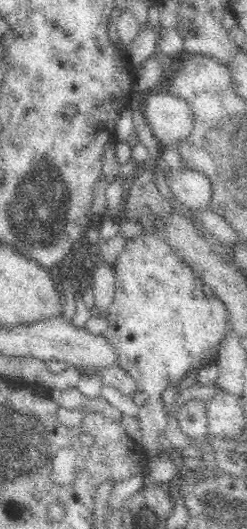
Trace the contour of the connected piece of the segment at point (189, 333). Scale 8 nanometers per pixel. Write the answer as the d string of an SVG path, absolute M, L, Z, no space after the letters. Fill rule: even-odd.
M149 166L138 168L137 172L129 180L126 187L123 218L124 220L138 221L138 223L142 225L142 231L140 235L128 239L128 242L126 242L124 248L120 250L118 256L116 256L112 264L115 272L115 294L111 305L106 310L108 328L106 328L106 330L104 330L102 333L103 338L106 339L108 344L112 346L112 349L116 351L116 361L118 361L117 366L122 369L124 373L127 373L128 376L130 376L130 379L134 381L134 385L136 385L136 391L144 393L144 396L146 396L145 401L140 405L140 411L137 416L137 420L138 424L140 425L140 430L143 434L143 441L140 443L140 446L142 446L148 457L156 457L163 454L163 447L159 443L158 436L164 437L164 430L167 424L168 414L164 412L165 405L163 404L164 392L166 392L168 388L179 385L180 380L187 378L189 374L213 367L218 356L218 350L220 349L222 340L224 340L224 336L226 336L226 332L228 332L228 324L226 322L227 309L225 304L206 289L206 286L203 284L201 279L193 273L193 270L191 270L188 264L182 262L181 259L177 257L177 254L173 251L173 248L170 248L170 245L166 242L166 239L161 235L161 231L155 230L155 228L149 224L149 218L147 218L147 216L150 213L169 215L172 212L174 211L170 210L170 203L168 200L158 193L158 189L156 189L156 181L154 179L154 173L152 173L152 169Z

